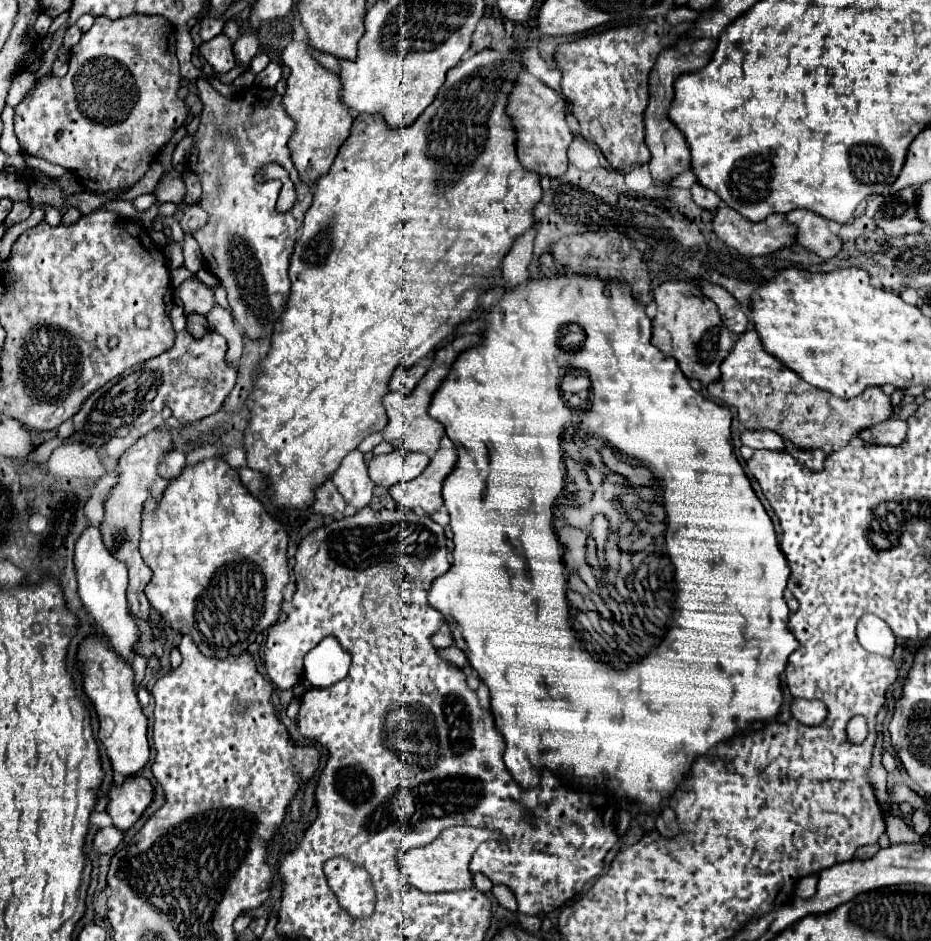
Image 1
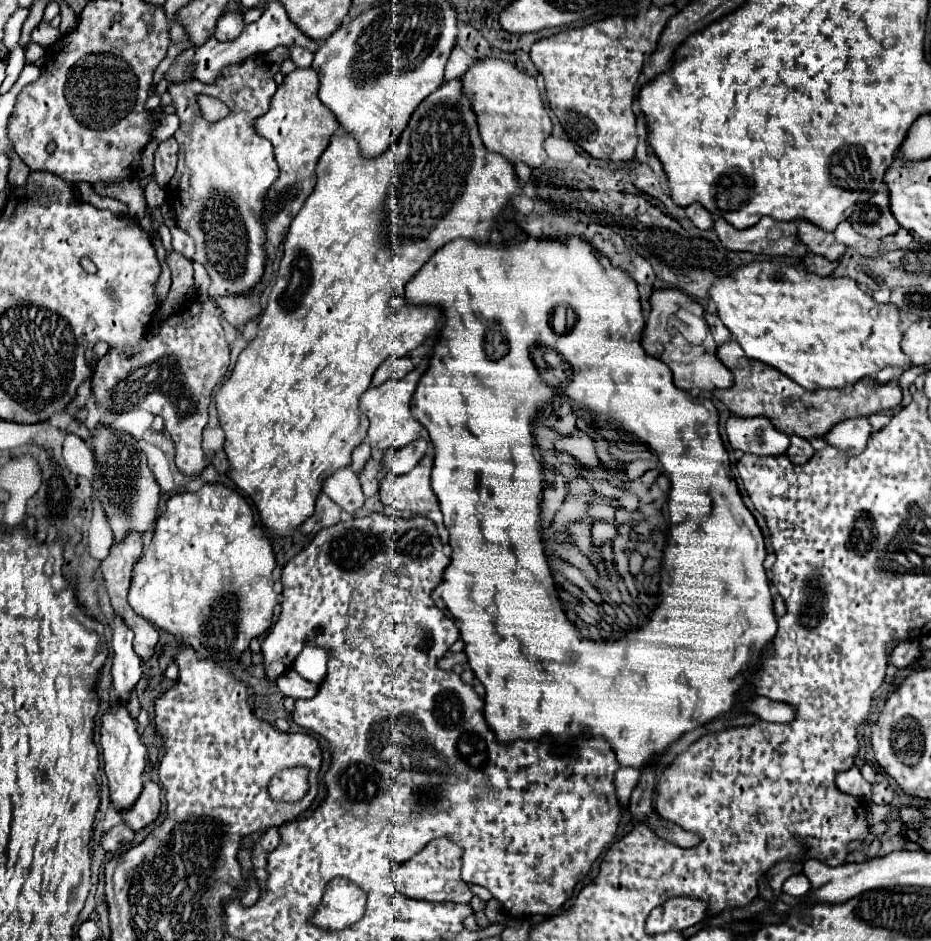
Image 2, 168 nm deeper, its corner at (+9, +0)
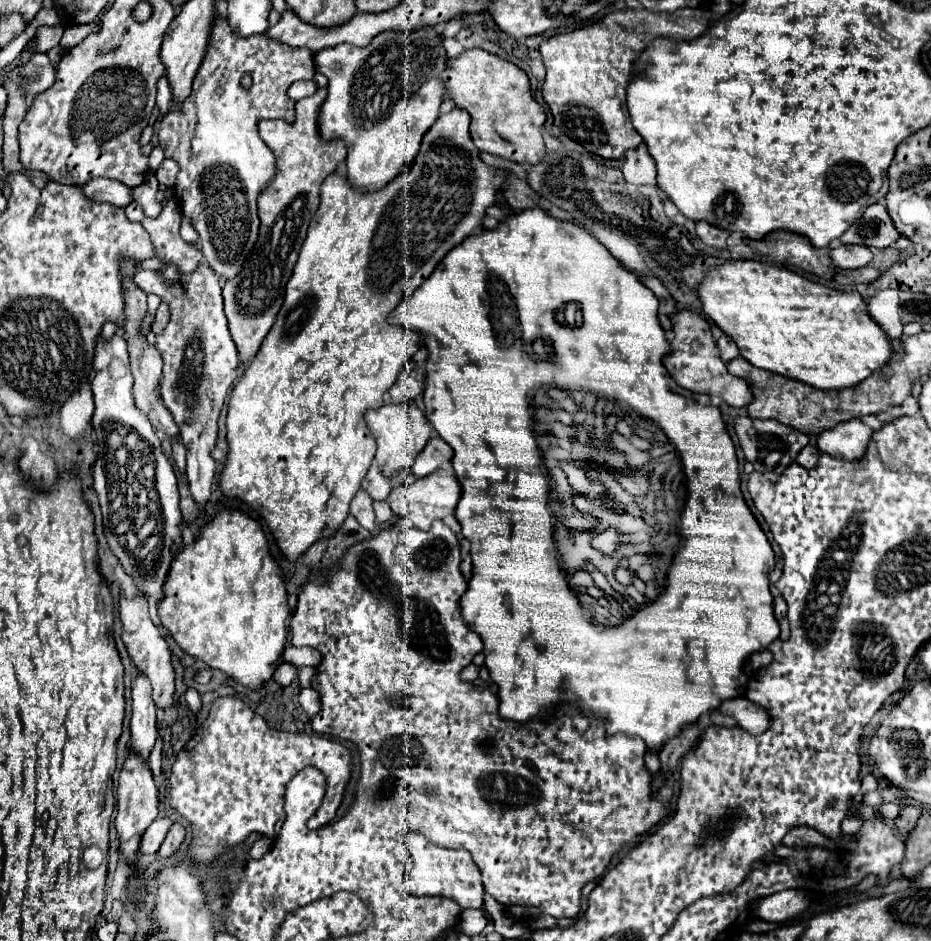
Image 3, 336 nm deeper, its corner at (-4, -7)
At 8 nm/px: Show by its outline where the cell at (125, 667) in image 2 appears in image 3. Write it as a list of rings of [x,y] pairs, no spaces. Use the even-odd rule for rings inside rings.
[[[143,672],[135,676],[133,682],[133,714],[131,714],[131,748],[145,760],[157,738],[155,722],[155,702],[151,698],[151,684]]]

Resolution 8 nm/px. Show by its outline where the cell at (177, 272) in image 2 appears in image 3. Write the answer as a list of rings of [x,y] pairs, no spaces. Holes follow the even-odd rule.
[[[171,198],[163,212],[157,218],[147,218],[139,204],[131,202],[125,208],[125,214],[133,220],[143,224],[143,228],[149,232],[151,242],[159,254],[159,258],[167,264],[175,264],[179,268],[179,274],[191,274],[201,262],[203,254],[197,246],[191,246],[183,242],[179,228],[181,228],[181,208],[175,198]]]

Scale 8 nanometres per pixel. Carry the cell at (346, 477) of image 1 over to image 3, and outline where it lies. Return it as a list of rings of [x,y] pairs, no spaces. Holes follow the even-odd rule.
[[[359,490],[351,502],[351,514],[359,520],[365,530],[375,528],[375,514],[373,514],[373,500],[367,496],[365,490]]]

